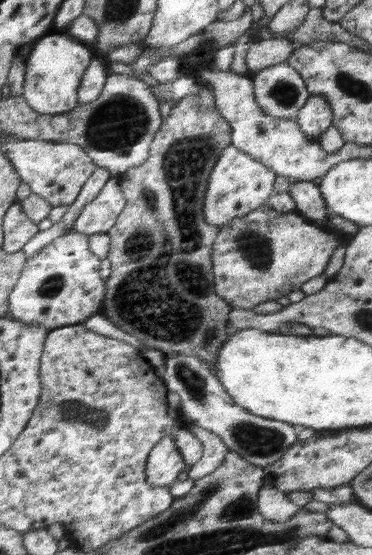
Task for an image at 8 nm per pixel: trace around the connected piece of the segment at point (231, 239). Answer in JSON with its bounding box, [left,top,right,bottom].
[216,204,344,310]

